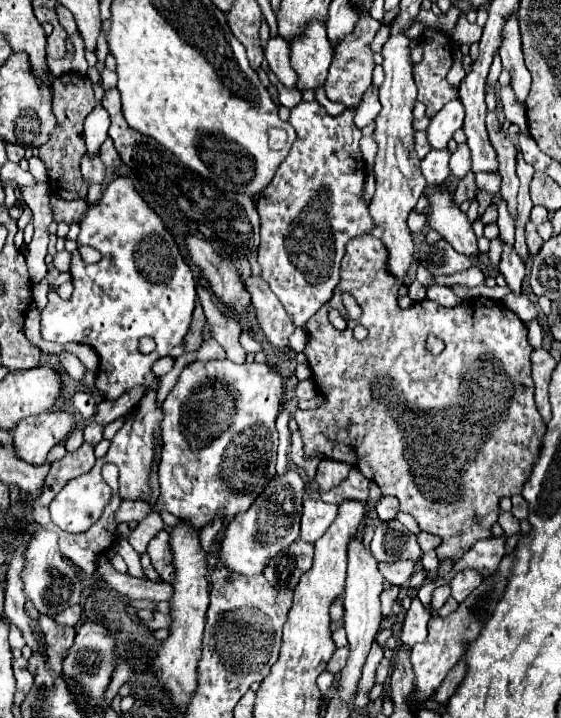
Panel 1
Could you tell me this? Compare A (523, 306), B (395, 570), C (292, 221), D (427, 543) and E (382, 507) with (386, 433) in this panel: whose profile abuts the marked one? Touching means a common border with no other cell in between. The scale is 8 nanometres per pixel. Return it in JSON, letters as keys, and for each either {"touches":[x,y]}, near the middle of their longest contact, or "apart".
{"A":{"touches":[512,311]},"B":"apart","C":{"touches":[339,277]},"D":{"touches":[435,535]},"E":{"touches":[395,497]}}

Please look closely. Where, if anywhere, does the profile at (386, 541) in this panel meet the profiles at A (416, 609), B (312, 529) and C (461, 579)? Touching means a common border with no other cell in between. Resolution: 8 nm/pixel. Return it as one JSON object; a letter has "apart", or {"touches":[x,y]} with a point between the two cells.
{"A":"apart","B":"apart","C":"apart"}

